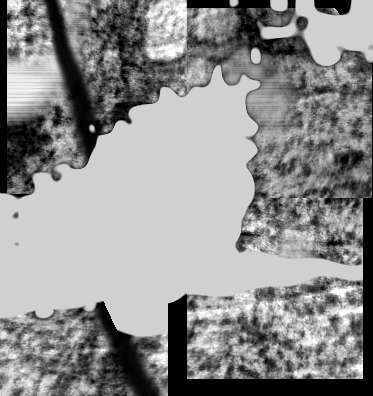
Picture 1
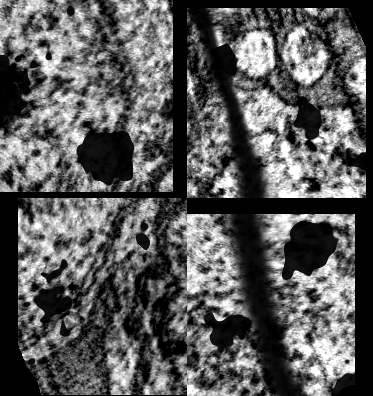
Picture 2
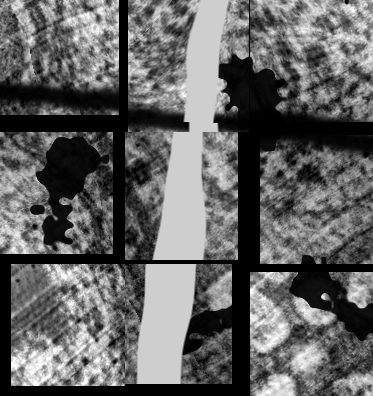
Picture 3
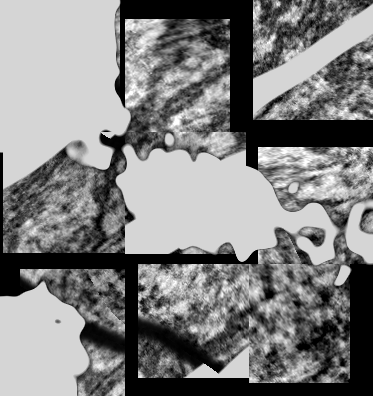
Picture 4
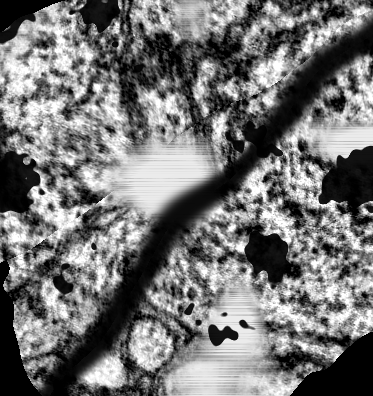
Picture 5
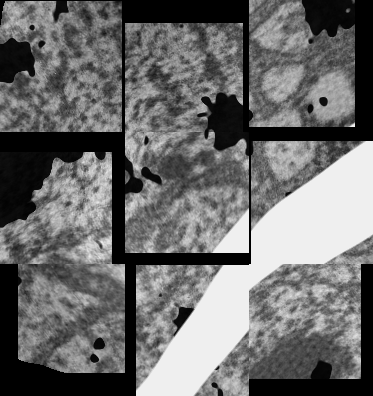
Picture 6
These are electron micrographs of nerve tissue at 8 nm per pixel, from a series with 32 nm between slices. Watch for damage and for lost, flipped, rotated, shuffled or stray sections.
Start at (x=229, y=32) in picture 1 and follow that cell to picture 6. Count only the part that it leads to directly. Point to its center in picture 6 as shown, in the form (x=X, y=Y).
(x=281, y=82)

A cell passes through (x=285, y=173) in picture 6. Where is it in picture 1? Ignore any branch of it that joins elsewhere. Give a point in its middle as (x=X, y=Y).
(x=166, y=40)

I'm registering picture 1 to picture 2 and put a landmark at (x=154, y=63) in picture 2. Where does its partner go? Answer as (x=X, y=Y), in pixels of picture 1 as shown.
(x=94, y=71)

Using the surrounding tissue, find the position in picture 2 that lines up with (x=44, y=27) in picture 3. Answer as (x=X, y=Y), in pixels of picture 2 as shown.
(x=149, y=357)

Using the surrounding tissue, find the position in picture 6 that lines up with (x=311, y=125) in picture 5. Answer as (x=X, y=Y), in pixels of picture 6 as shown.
(x=50, y=117)

